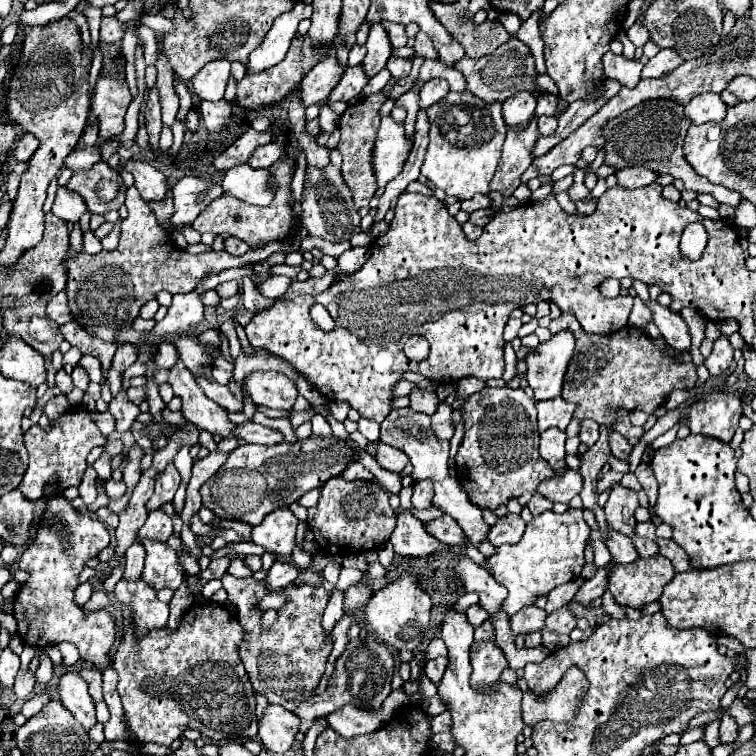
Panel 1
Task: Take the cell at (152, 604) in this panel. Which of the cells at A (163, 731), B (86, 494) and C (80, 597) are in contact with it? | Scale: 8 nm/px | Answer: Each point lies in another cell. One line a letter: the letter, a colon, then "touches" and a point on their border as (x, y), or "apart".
A: touches (134, 626)
B: apart
C: apart

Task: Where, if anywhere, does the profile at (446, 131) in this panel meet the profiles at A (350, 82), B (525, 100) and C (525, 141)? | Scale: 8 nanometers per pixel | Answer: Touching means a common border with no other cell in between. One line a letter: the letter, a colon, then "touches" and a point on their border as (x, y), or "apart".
A: apart
B: touches (503, 117)
C: touches (493, 178)

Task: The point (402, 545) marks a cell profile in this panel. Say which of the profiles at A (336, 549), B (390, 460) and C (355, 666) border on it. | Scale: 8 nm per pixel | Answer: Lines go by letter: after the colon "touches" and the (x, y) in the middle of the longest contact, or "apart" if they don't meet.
A: touches (393, 529)
B: apart
C: apart

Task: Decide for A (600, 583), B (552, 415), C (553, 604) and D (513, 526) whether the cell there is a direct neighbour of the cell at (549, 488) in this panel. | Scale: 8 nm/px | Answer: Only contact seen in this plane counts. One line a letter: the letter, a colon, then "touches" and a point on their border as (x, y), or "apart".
A: apart
B: apart
C: apart
D: apart

